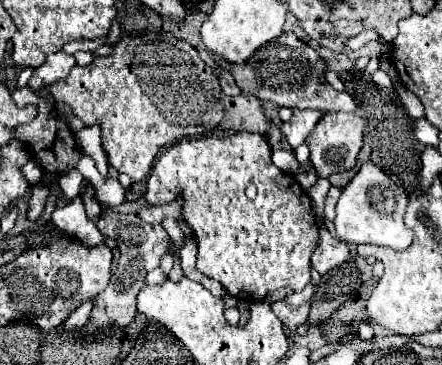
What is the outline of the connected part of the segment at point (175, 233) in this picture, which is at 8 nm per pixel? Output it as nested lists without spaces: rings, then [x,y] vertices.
[[[164,218],[161,225],[165,228],[177,248],[183,245],[184,234],[173,218]]]

